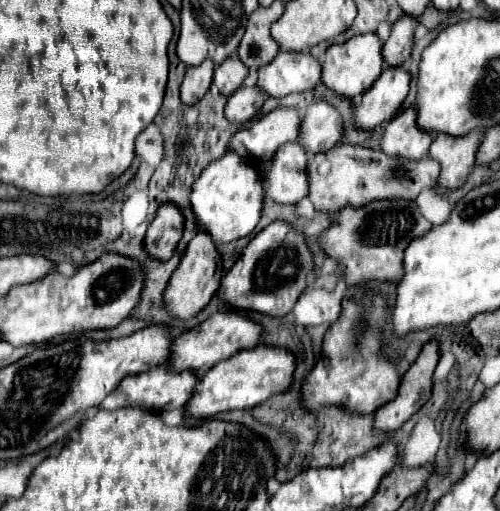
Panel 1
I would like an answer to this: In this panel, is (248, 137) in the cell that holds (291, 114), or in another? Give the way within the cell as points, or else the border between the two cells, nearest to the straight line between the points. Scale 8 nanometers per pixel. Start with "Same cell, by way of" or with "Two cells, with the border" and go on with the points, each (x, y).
Same cell, by way of (269, 134)

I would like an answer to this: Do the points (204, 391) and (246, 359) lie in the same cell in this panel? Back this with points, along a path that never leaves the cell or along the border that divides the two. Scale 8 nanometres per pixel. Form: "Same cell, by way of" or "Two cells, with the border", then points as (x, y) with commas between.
Same cell, by way of (204, 387)

